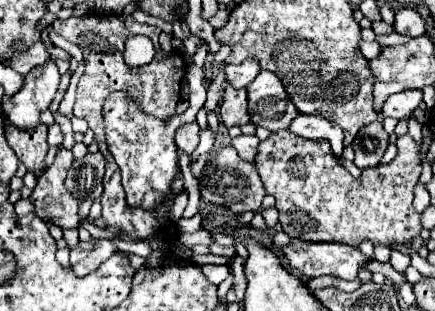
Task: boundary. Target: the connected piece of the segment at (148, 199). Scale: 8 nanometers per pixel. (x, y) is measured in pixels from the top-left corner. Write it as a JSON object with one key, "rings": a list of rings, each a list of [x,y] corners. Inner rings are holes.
{"rings":[[[195,64],[187,68],[185,74],[189,82],[189,108],[183,114],[175,114],[169,120],[159,120],[153,116],[143,114],[135,100],[127,98],[125,92],[113,92],[105,100],[105,132],[107,132],[107,144],[111,154],[115,156],[115,162],[121,168],[123,176],[123,188],[125,188],[125,200],[129,208],[143,208],[143,210],[157,210],[159,204],[167,200],[167,196],[173,192],[171,184],[177,176],[179,164],[177,164],[177,144],[175,144],[175,132],[187,122],[193,122],[201,106],[205,104],[205,88],[203,88],[203,70]]]}

